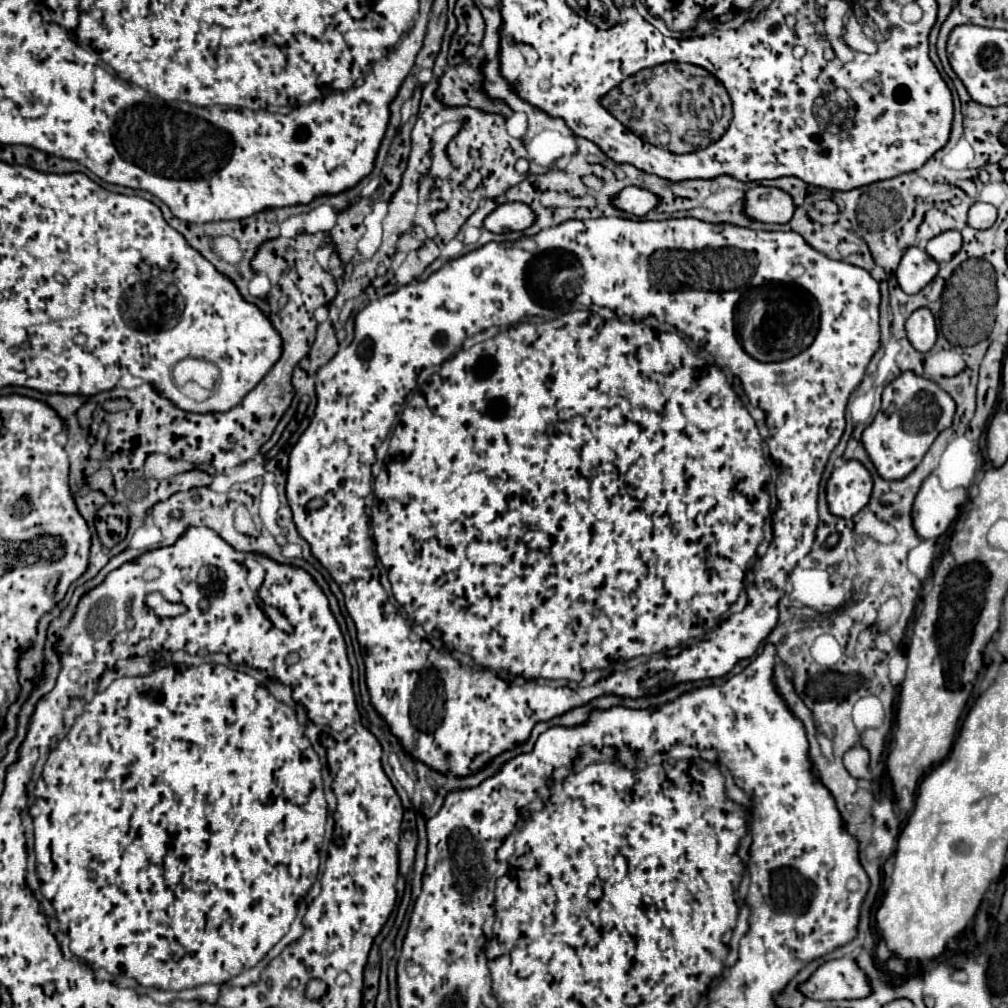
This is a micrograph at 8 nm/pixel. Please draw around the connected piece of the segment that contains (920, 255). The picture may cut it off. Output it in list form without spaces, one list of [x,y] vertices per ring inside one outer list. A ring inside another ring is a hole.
[[[910,247],[896,271],[898,285],[904,293],[918,293],[922,287],[926,287],[938,273],[938,263],[922,249]]]

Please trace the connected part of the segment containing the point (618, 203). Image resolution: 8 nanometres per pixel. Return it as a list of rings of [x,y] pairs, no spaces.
[[[624,187],[616,197],[612,197],[612,205],[630,215],[644,217],[658,205],[658,197],[642,187]]]

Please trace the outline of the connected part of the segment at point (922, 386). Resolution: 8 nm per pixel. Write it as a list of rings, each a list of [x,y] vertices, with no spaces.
[[[910,371],[886,385],[882,393],[882,407],[862,433],[864,449],[878,475],[888,481],[900,481],[910,475],[920,465],[940,431],[952,425],[954,411],[956,405],[944,389],[940,389],[934,381],[918,377]]]

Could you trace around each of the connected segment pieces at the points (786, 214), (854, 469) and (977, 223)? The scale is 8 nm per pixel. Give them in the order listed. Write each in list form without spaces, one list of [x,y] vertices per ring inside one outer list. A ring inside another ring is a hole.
[[[758,185],[744,193],[744,213],[748,219],[762,223],[788,223],[794,213],[794,201],[782,189]]]
[[[846,461],[836,467],[826,485],[830,513],[842,519],[854,517],[870,499],[872,479],[866,467],[858,461]]]
[[[974,203],[968,211],[968,225],[974,229],[988,229],[996,221],[996,207],[988,203]]]

